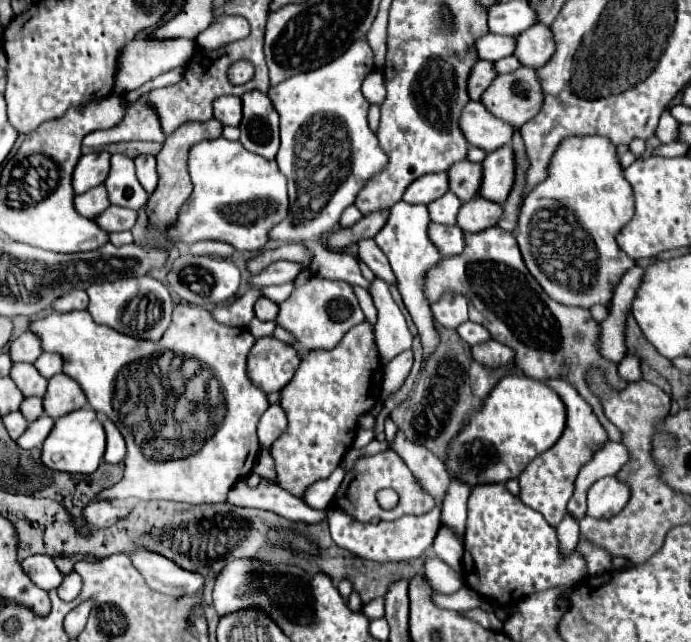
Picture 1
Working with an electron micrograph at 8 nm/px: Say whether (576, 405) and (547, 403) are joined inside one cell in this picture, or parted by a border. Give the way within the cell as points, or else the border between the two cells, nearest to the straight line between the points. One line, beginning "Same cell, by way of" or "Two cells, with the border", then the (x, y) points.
Two cells, with the border (535, 457), (547, 452), (547, 449), (551, 449), (559, 441), (565, 430), (567, 420), (565, 403), (563, 403), (559, 394), (552, 390), (545, 382)

